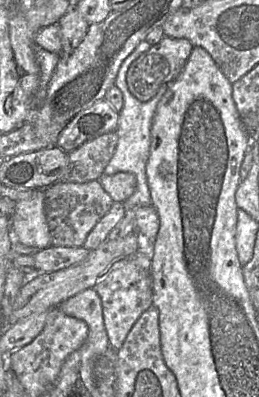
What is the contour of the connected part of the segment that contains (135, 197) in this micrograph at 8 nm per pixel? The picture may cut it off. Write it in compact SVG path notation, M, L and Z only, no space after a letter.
M146 41L140 42L137 47L130 53L127 58L122 62L115 79L115 86L121 91L123 96L123 106L119 111L119 117L116 126L116 133L118 135L118 142L115 152L104 169L104 174L114 175L118 172L130 172L136 178L136 189L134 193L123 202L125 211L132 211L138 207L151 205L151 196L147 183L145 172L146 163L150 150L150 129L156 107L165 93L167 86L162 86L158 93L149 101L141 102L137 100L129 91L126 74L130 65L137 60L144 52L148 51L153 46Z

